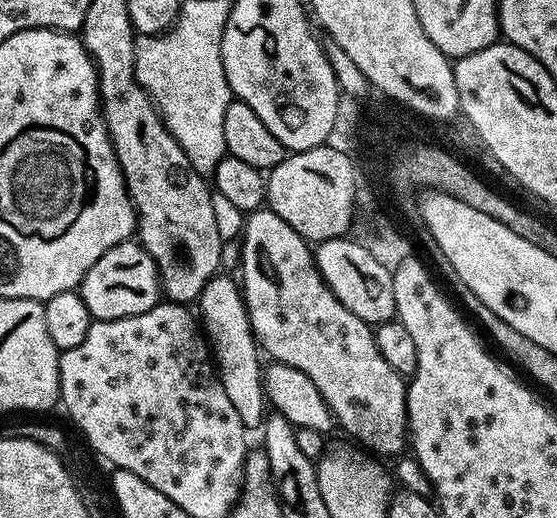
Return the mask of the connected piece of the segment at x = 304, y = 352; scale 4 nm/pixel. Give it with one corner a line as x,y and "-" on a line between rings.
259,210
251,212
245,217
242,225
242,234
240,237
240,245
242,244
242,280
240,279
240,291
243,300
246,302
246,309
250,315
250,328
254,331
254,335
260,345
261,351
270,355
271,361
287,364
296,370
300,370
304,374
308,374
308,378
312,378
312,386
316,386
316,390
320,390
320,398
324,398
324,402
328,406
331,416
334,417
337,427
343,428
347,432
345,434
351,441
357,442
363,449
369,450
371,453
377,454
379,457
384,456
397,457
403,447
408,444
408,429
406,427
406,385
407,381
388,364
377,346
377,338
375,329
371,325
366,324
360,318
356,318
356,314
352,314
352,310
348,310
348,306
344,306
344,302
340,302
340,298
336,298
336,294
332,294
332,290
324,282
324,278
318,272
318,266
314,263
314,254
308,241
296,234
296,230
292,230
292,226
288,226
288,222
284,222
284,218
280,218
274,212
269,210

